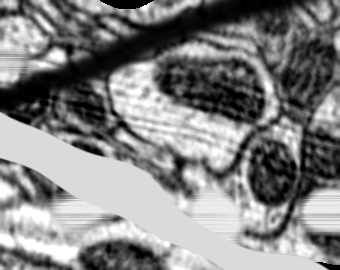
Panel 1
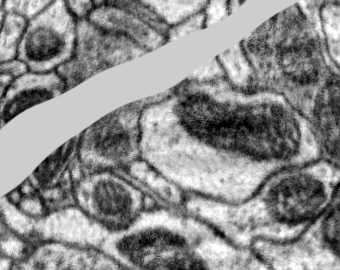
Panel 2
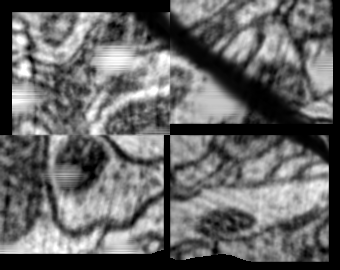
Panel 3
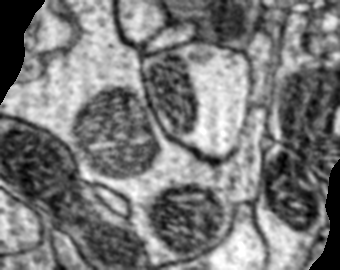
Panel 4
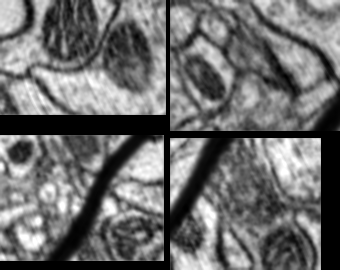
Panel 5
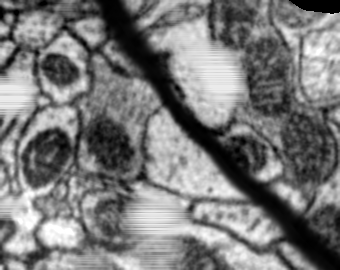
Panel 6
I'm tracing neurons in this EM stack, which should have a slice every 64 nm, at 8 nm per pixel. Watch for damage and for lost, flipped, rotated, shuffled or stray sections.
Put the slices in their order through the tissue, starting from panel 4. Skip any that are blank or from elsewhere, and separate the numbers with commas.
4, 5, 6, 2, 1, 3

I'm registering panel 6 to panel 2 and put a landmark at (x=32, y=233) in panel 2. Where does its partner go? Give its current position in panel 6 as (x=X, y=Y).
(x=23, y=240)

